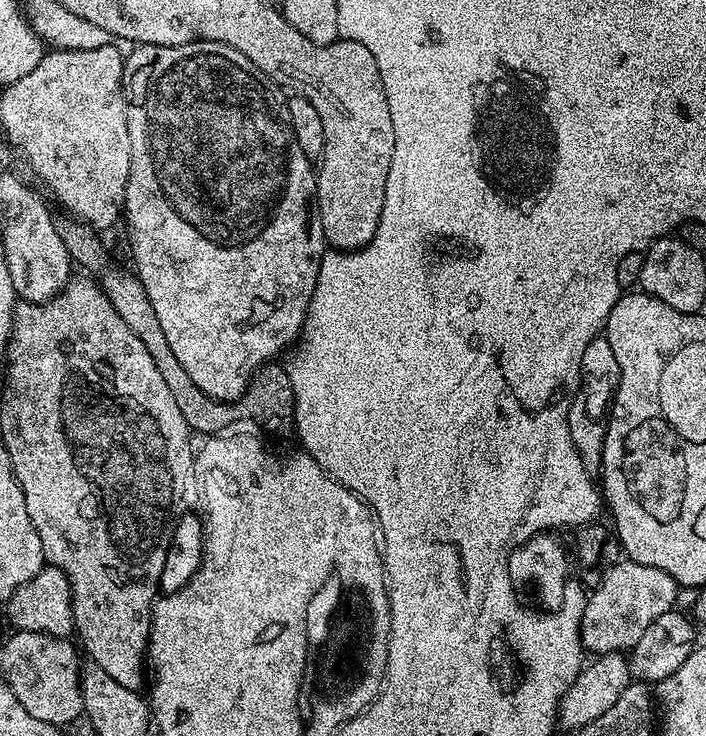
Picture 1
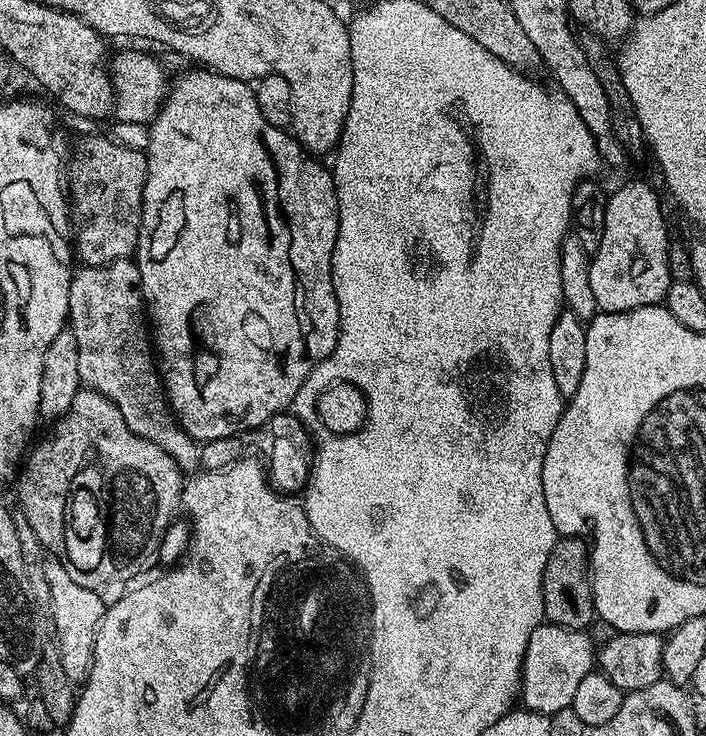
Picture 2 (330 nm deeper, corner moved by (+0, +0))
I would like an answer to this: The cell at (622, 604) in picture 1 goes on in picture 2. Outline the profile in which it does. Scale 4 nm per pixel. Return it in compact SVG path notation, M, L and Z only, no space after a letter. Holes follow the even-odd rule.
M541 622L530 634L530 642L526 642L524 661L520 667L520 690L519 699L524 699L523 707L529 712L541 712L544 716L551 718L558 710L566 710L572 707L572 699L578 691L582 678L586 678L588 672L593 671L598 660L598 652L592 648L592 640L587 631L579 628L563 628L557 624Z

